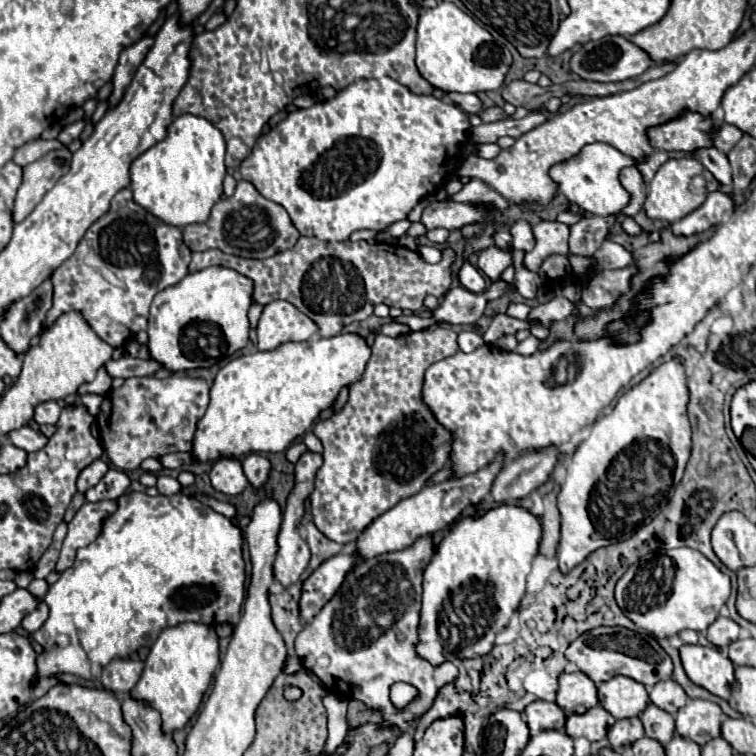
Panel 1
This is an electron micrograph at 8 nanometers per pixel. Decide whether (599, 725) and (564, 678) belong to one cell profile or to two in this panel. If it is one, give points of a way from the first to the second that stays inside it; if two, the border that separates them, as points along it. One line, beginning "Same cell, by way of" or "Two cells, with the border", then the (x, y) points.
Two cells, with the border (566, 714), (582, 714), (582, 712), (588, 711), (589, 709), (592, 709), (593, 707), (596, 707), (599, 704)

